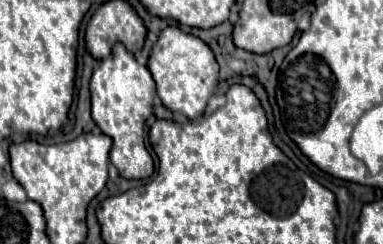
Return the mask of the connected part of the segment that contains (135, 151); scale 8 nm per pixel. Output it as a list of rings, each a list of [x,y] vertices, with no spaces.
[[[114,44],[112,54],[100,62],[90,80],[92,94],[92,120],[98,128],[114,140],[110,162],[118,168],[122,178],[148,178],[154,172],[152,156],[144,146],[144,122],[152,114],[156,84],[150,70],[136,62],[122,44]]]

